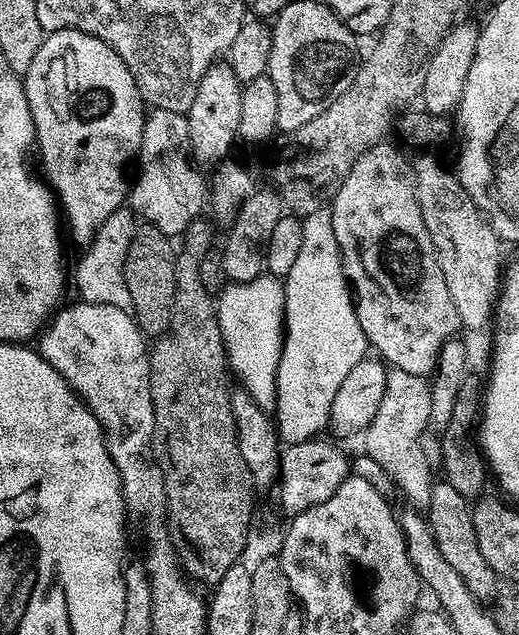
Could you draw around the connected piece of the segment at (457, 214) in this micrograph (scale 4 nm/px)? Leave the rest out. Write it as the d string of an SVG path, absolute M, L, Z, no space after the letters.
M427 159L424 163L416 162L415 188L417 201L421 205L421 217L425 217L425 225L429 228L429 237L433 237L435 252L441 265L441 273L445 273L445 286L449 288L449 297L453 297L453 305L457 309L457 317L464 328L483 327L492 322L496 310L496 300L500 295L501 269L503 255L499 252L501 240L499 235L487 222L478 205L467 196L467 187L459 184L459 179L451 171L446 171L435 159Z

